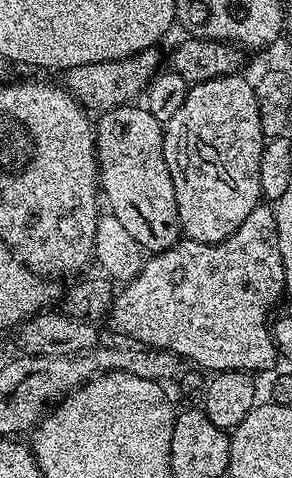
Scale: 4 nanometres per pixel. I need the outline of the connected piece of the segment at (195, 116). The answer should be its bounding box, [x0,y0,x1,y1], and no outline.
[163,73,265,243]

